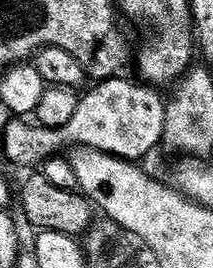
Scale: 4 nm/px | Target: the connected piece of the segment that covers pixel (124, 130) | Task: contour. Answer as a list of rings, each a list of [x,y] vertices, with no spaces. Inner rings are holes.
[[[114,77],[108,81],[98,82],[90,86],[88,90],[80,96],[75,117],[71,117],[67,134],[73,145],[77,147],[90,147],[92,151],[102,151],[108,155],[113,155],[116,159],[126,161],[141,161],[144,155],[152,153],[156,147],[162,146],[164,137],[164,121],[166,100],[161,100],[162,92],[151,85],[140,85],[136,87],[129,79]]]

